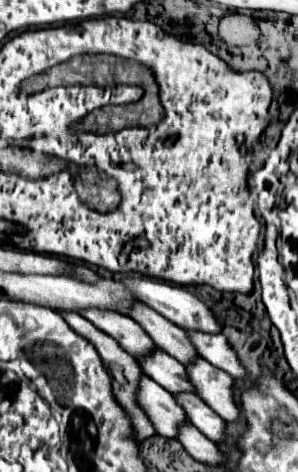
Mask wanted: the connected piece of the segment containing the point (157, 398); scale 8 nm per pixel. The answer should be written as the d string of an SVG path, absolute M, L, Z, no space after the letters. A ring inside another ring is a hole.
M148 376L140 378L136 400L160 436L176 438L178 426L188 420L186 412L174 402L172 394Z

